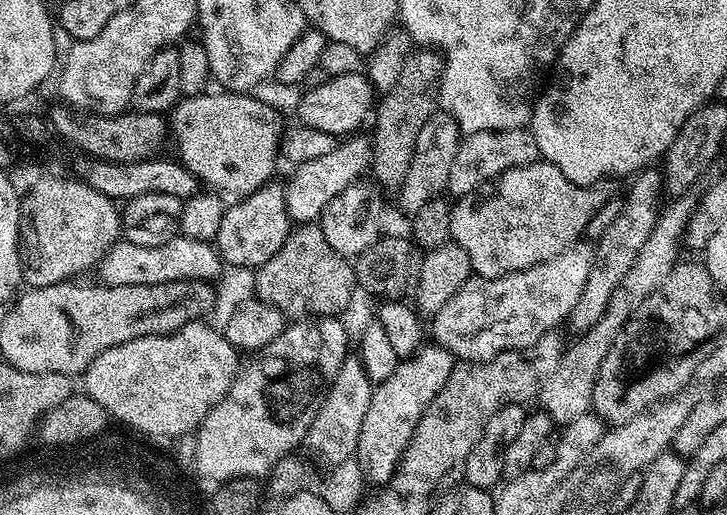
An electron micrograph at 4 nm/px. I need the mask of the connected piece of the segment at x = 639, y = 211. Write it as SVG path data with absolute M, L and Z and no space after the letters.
M656 166L642 168L631 177L630 183L632 185L629 186L628 193L622 196L618 218L614 218L614 223L606 229L606 234L602 234L599 240L595 241L596 257L590 270L590 278L586 278L586 290L582 290L582 298L578 298L574 310L566 321L567 327L573 328L573 333L579 334L590 330L590 326L594 326L598 318L602 318L602 310L606 310L610 294L618 290L618 282L622 282L630 266L634 266L638 250L642 250L646 238L650 238L650 230L654 230L656 220L660 216L662 207L660 196L665 195L661 169Z

